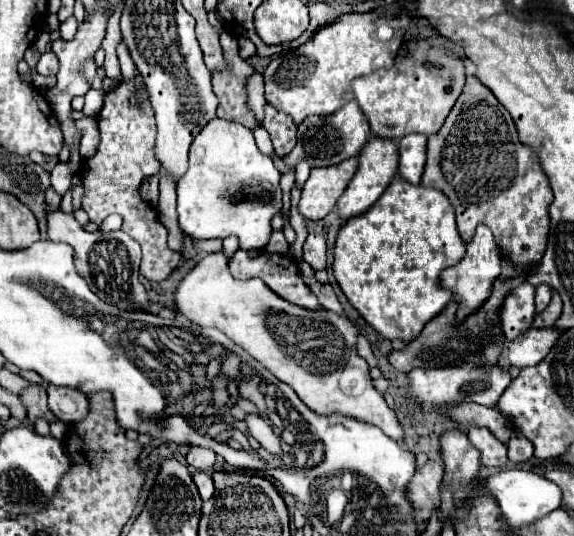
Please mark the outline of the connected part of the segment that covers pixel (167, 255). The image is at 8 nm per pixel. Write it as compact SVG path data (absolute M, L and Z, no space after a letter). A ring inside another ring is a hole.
M140 74L136 80L124 80L114 90L106 92L104 106L98 114L100 144L92 158L84 162L82 168L82 208L90 216L90 222L102 224L110 214L122 216L122 230L132 236L142 246L142 264L140 274L148 280L162 282L178 266L182 254L174 252L166 244L168 230L158 220L158 210L146 204L140 196L140 184L160 172L160 162L154 158L154 140L156 140L156 122L148 96L142 96L144 82ZM140 96L140 106L130 106L130 98Z

